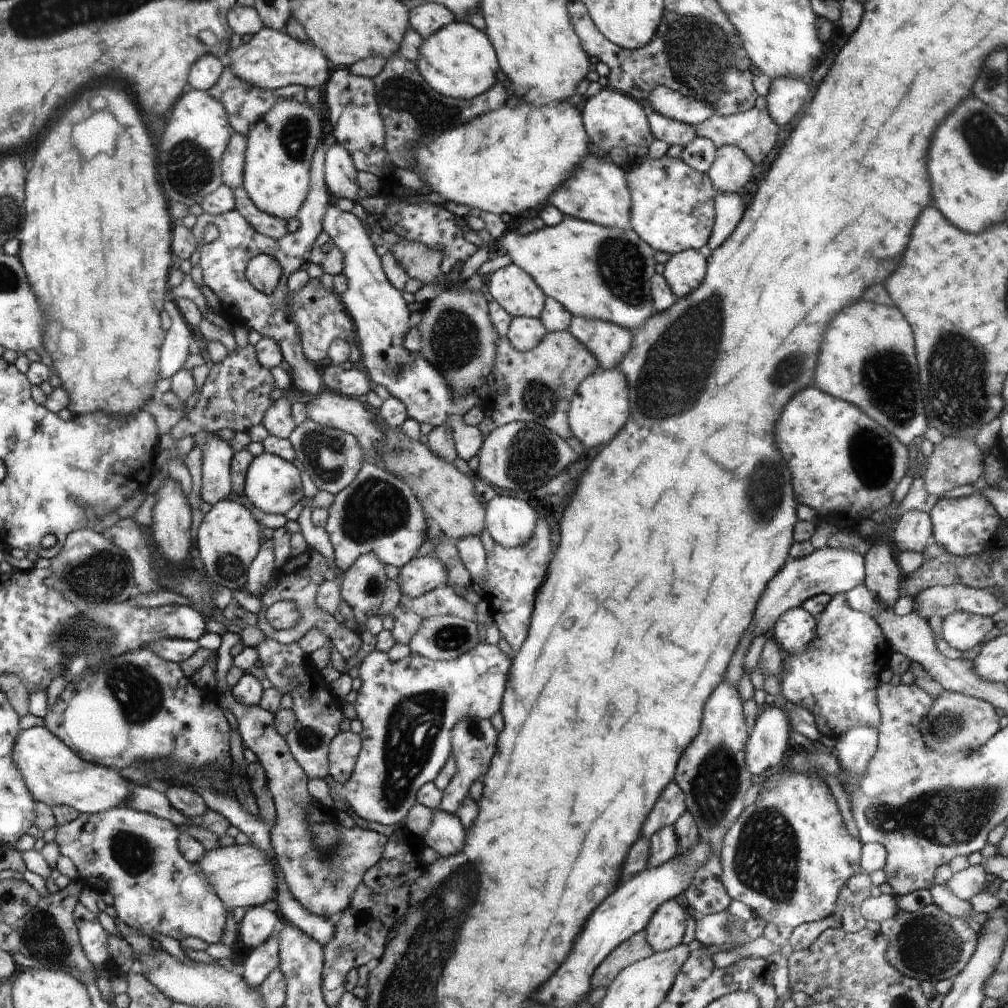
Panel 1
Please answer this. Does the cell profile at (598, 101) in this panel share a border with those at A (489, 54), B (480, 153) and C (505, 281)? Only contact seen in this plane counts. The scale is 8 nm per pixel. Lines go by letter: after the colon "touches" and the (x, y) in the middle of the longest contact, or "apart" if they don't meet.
A: apart
B: touches (585, 131)
C: apart

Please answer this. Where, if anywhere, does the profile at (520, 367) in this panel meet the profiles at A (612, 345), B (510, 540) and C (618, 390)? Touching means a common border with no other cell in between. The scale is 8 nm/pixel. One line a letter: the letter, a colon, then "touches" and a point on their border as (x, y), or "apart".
A: touches (583, 344)
B: apart
C: touches (571, 400)

